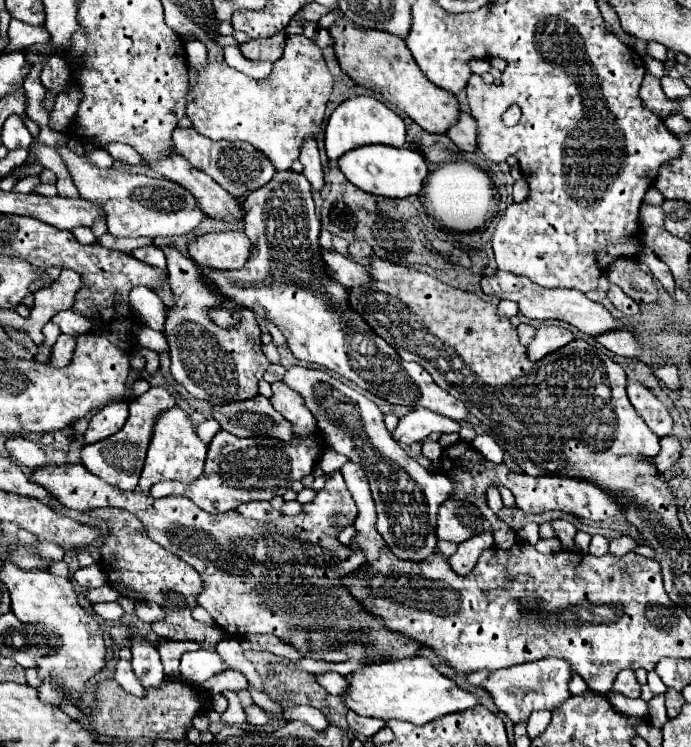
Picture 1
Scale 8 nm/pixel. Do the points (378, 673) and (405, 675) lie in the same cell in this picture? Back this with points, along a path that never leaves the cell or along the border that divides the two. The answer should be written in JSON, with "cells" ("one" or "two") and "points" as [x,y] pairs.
{"cells":"one","points":[[391,674]]}

